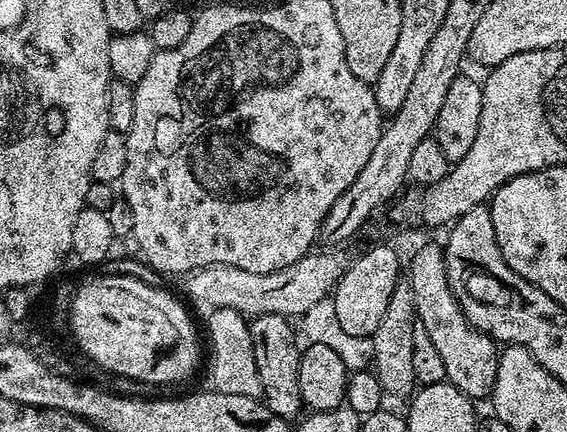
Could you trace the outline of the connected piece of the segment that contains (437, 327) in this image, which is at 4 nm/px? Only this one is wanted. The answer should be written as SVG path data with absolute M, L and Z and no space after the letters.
M420 246L412 263L407 263L406 280L414 292L414 308L416 321L426 328L426 333L434 343L445 366L445 379L454 384L466 397L473 400L487 399L494 388L494 380L498 372L500 350L496 339L480 330L475 330L466 320L458 300L448 283L444 251L437 246Z

